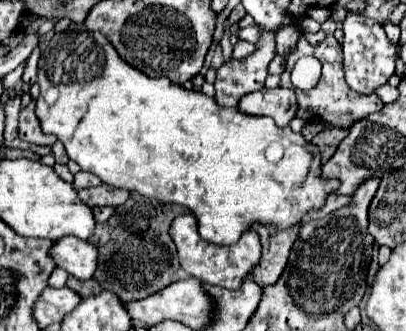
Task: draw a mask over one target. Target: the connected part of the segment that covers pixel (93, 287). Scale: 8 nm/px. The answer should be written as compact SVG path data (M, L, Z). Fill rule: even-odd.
M69 277L69 279L67 279L67 287L69 287L71 291L79 293L81 297L91 297L91 295L97 295L97 293L103 291L101 285L99 285L95 279L79 281L79 279L75 279L75 277Z

